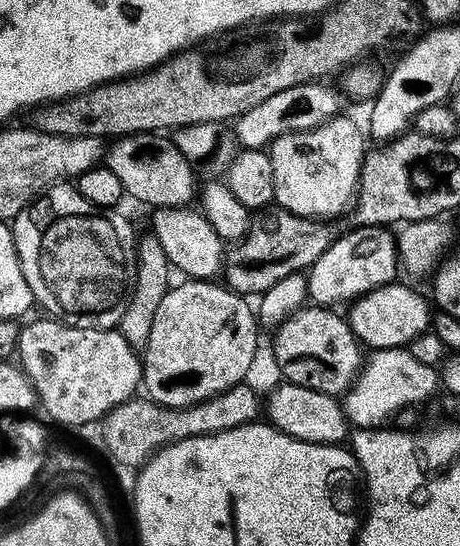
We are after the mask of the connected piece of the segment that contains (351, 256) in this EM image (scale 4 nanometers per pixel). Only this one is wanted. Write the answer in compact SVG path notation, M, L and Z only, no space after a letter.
M355 226L347 235L338 235L306 275L306 293L311 304L337 308L337 303L349 305L359 295L393 283L399 278L398 244L393 230L381 227Z

